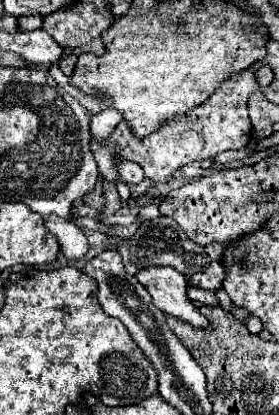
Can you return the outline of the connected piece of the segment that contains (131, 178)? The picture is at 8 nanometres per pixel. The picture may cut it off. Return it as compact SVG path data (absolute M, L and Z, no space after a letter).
M116 162L120 180L126 184L138 184L144 180L144 170L136 162Z

